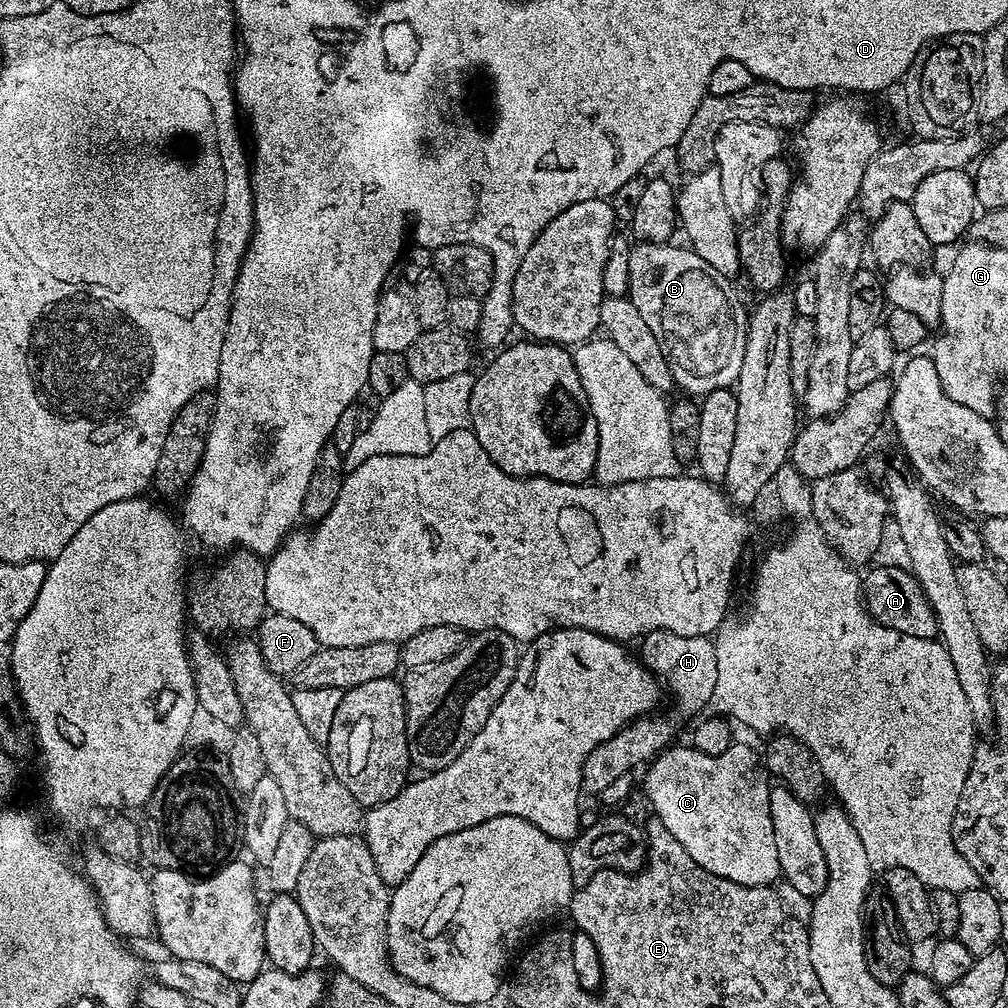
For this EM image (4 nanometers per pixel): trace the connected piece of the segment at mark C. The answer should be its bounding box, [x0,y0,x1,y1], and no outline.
[644,742,781,888]

